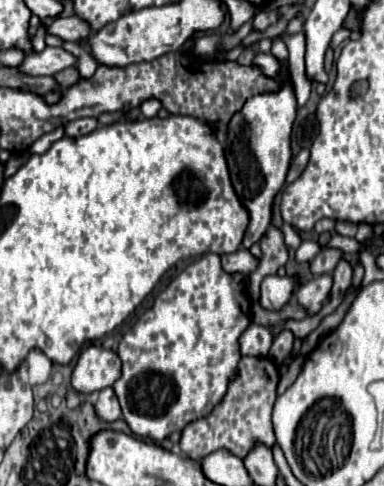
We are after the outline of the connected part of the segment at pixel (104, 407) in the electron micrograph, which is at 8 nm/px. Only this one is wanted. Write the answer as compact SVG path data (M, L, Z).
M106 388L106 390L100 390L98 398L96 398L96 414L106 420L106 422L112 422L112 420L118 420L122 416L122 410L120 410L120 404L118 404L118 398L114 394L112 388Z

